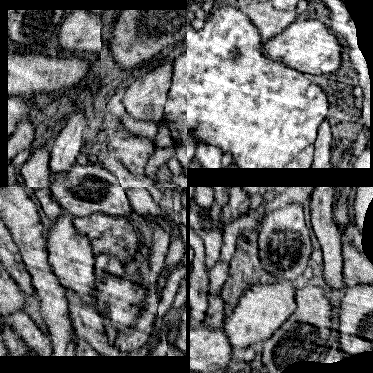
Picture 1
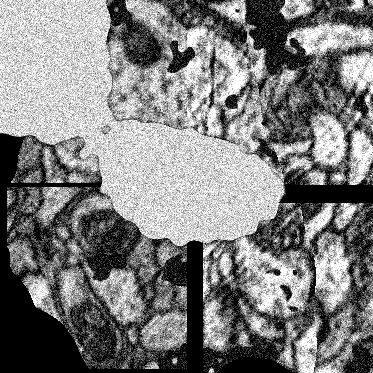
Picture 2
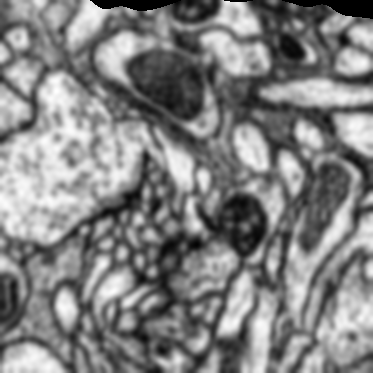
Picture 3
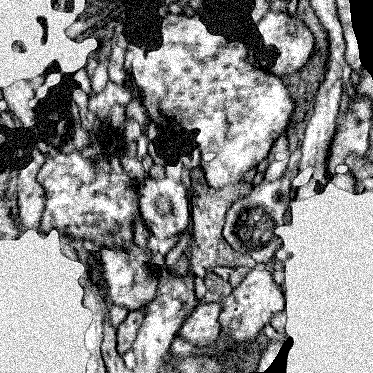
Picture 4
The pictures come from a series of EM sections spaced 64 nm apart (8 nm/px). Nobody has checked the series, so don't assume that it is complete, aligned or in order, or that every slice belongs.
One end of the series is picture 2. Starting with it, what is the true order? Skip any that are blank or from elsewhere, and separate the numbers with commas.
2, 1, 3, 4

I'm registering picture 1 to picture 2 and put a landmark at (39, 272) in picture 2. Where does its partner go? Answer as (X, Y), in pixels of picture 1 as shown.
(351, 290)

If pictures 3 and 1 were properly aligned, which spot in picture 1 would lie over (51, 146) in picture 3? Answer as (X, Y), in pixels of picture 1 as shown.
(245, 79)

